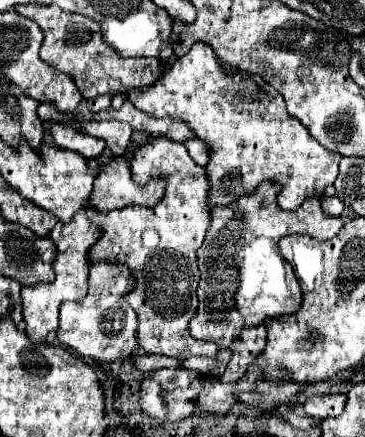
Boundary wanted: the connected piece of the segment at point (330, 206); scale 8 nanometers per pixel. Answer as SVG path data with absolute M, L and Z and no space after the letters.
M338 196L322 198L322 206L324 206L324 212L328 212L328 214L332 214L332 216L340 216L342 210L344 210L344 204L340 202Z

